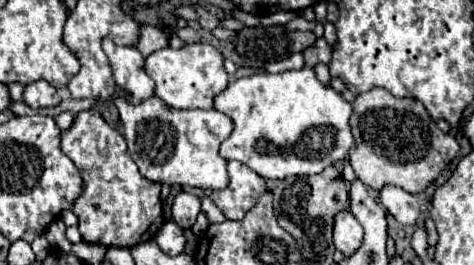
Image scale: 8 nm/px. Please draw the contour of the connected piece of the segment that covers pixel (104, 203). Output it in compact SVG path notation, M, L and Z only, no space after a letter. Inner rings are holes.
M93 110L79 112L75 116L73 126L61 134L61 150L75 162L75 166L81 170L81 176L85 180L85 190L73 204L73 212L79 218L79 232L83 236L83 242L101 244L107 248L111 248L111 246L133 248L141 242L149 242L155 238L155 234L163 226L163 212L161 212L161 198L159 198L161 186L145 180L139 174L137 164L133 162L133 158L127 152L125 138L113 126L109 126Z

